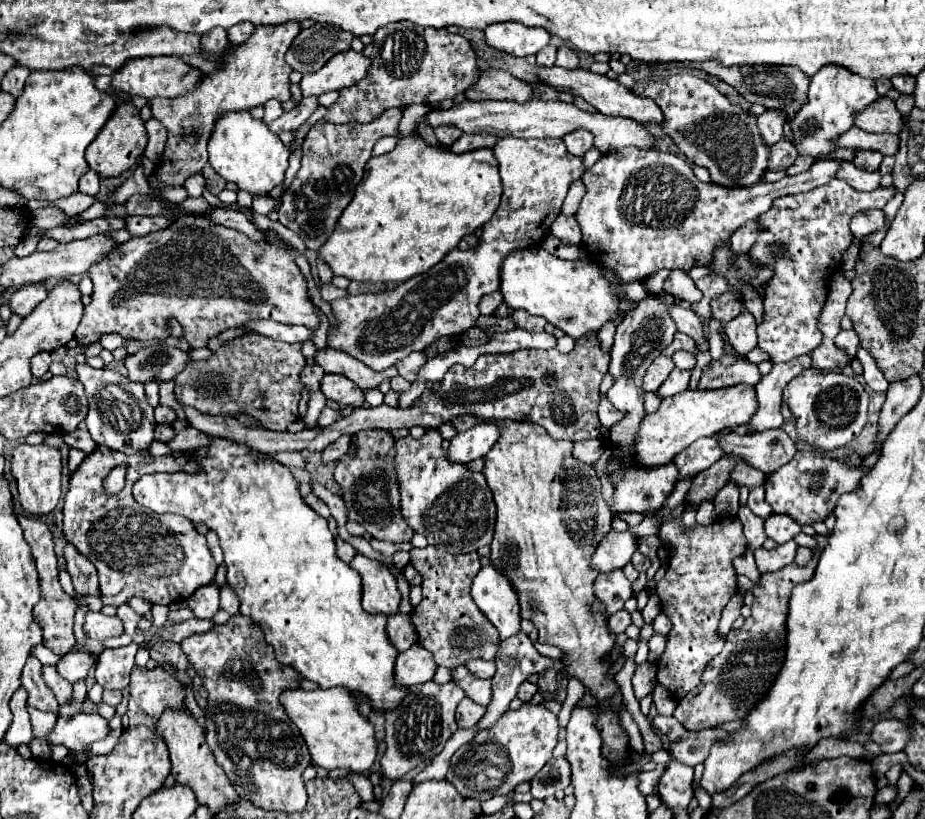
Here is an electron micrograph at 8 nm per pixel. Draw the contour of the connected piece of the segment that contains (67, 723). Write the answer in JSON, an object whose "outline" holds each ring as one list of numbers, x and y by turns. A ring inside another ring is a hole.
{"outline":[[71,714,57,718,55,728,47,734,47,744,63,744,73,758,73,764,81,764,87,758,87,748,95,740,103,740,109,734,107,720,99,714]]}

